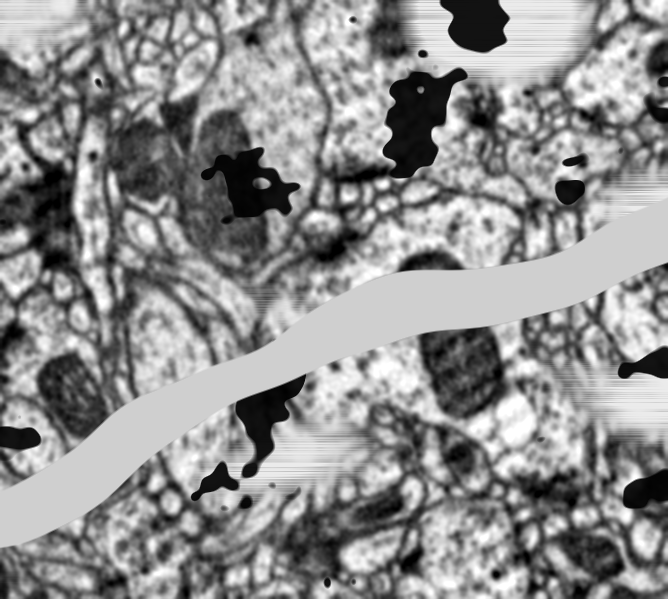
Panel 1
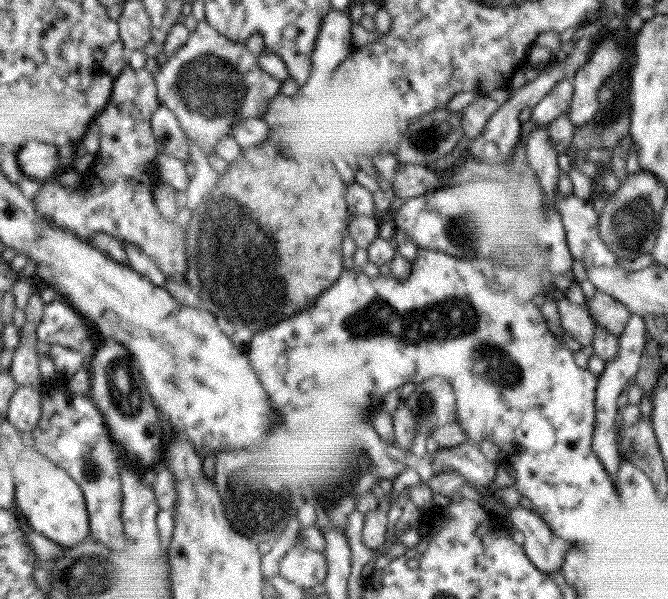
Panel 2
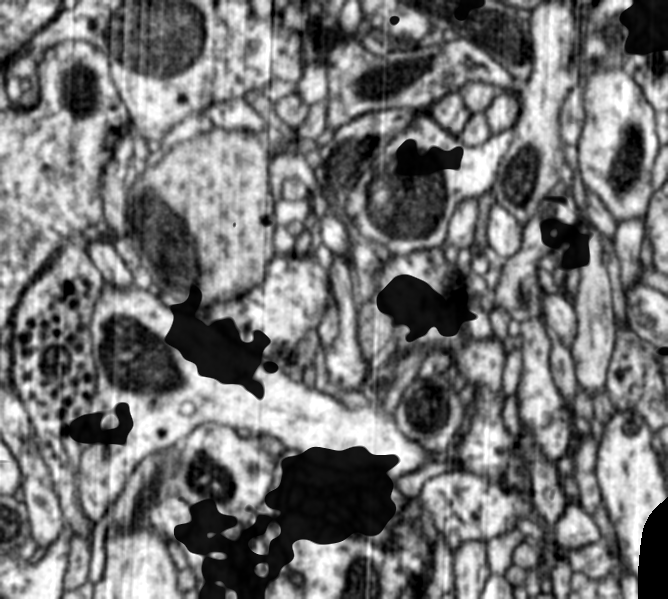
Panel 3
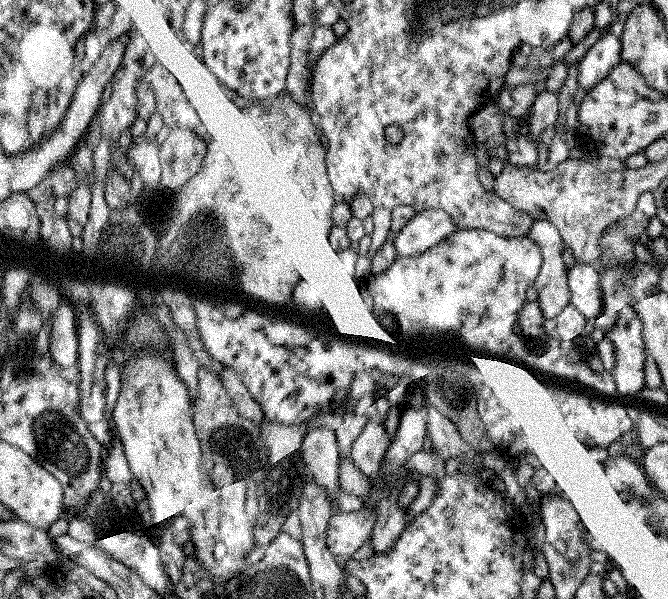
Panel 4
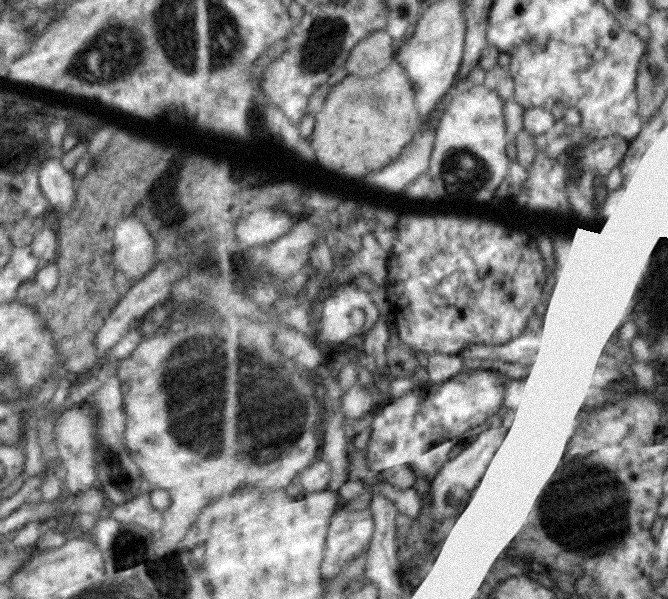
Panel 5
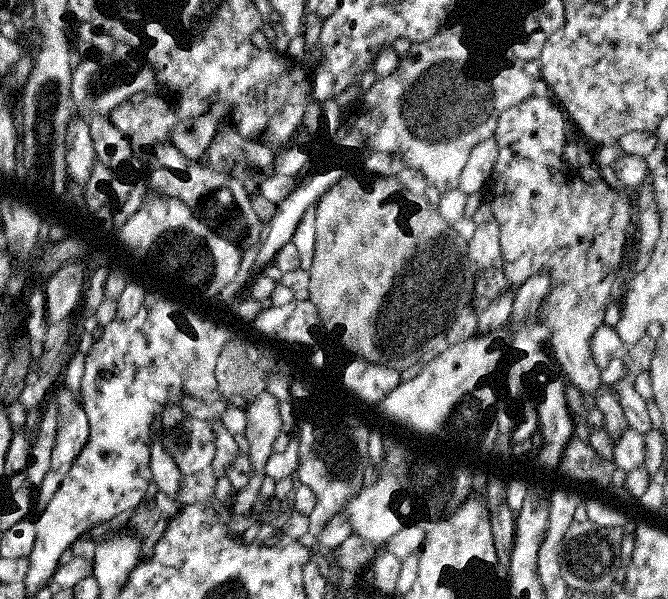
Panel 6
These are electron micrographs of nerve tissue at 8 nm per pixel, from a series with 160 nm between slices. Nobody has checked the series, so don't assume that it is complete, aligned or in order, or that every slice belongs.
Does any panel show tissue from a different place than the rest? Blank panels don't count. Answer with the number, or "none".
5

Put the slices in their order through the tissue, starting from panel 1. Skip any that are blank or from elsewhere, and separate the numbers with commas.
1, 4, 2, 6, 3

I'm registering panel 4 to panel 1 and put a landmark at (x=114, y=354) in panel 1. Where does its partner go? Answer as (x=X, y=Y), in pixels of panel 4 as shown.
(x=103, y=393)

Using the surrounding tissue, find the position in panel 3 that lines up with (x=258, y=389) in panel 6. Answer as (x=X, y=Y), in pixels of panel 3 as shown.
(x=341, y=365)

